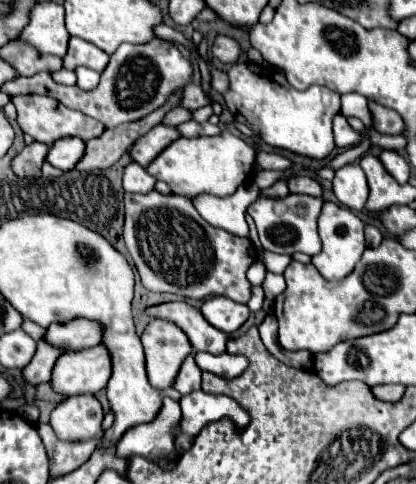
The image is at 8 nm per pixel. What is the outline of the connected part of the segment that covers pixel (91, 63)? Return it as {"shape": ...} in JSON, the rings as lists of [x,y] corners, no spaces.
{"shape":[[[70,38],[68,52],[64,56],[64,68],[74,70],[78,66],[86,66],[86,68],[102,72],[108,64],[108,58],[110,56],[106,52],[102,52],[100,48],[96,48],[94,44],[88,44],[80,38]]]}

